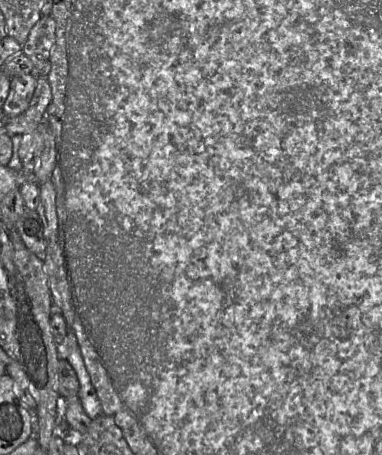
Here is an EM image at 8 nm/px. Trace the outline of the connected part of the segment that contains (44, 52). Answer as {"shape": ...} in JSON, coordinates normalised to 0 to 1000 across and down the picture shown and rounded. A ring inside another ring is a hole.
{"shape":[[[110,35],[81,64],[60,116],[84,134],[89,147],[131,134],[147,90],[147,46],[139,35]]]}

